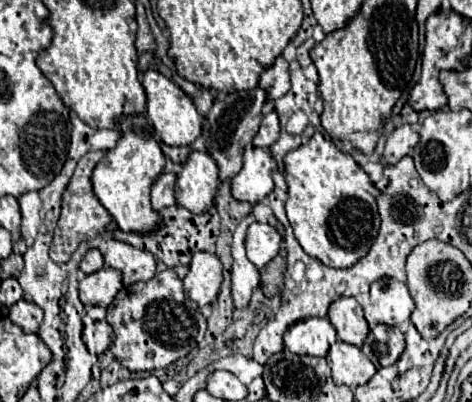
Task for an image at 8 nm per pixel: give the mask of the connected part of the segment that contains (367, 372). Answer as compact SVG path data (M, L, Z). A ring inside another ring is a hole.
M335 341L327 353L327 363L337 385L363 385L375 375L375 365L361 353L359 347Z

